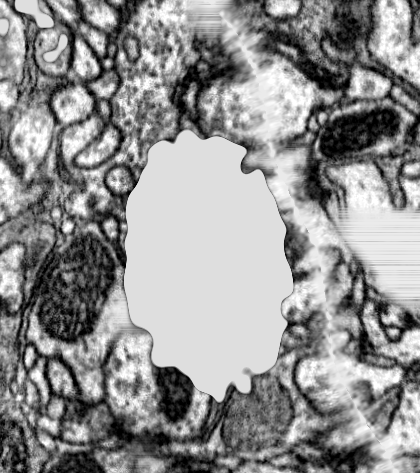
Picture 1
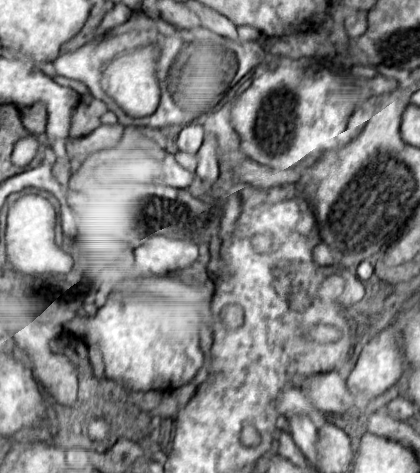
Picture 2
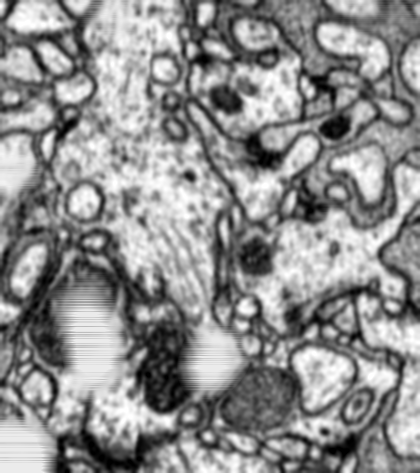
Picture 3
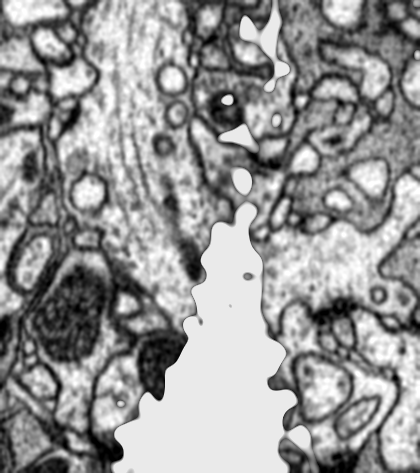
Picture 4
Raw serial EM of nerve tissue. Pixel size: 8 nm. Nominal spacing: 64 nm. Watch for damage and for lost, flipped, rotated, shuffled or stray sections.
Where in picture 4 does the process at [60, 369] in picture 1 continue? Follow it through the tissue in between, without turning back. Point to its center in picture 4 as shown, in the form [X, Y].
[42, 383]

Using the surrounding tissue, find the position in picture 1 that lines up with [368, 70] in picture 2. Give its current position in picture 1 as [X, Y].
[99, 446]

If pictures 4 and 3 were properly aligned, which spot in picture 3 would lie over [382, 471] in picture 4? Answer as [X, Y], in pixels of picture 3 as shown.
[386, 460]

